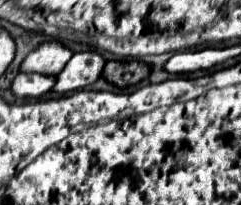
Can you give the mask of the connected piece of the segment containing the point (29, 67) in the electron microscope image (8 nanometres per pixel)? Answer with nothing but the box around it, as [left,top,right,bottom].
[19,41,71,77]

